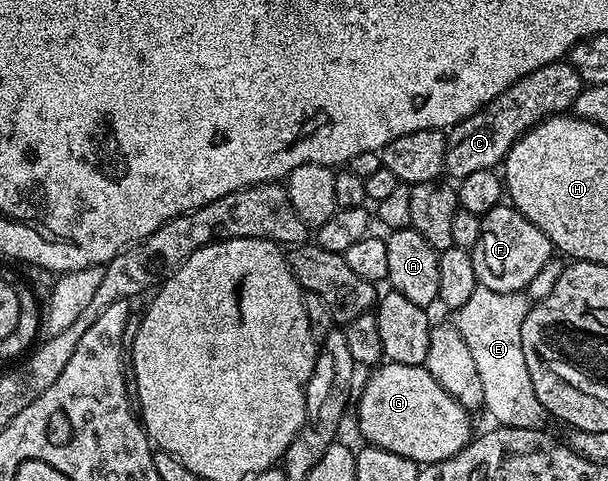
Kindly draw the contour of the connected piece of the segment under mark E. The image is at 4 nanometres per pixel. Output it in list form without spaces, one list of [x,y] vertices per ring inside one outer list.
[[[478,285],[473,296],[469,296],[469,300],[465,300],[465,304],[461,304],[461,308],[453,312],[453,325],[465,339],[465,345],[473,356],[473,364],[477,364],[485,410],[496,418],[494,421],[498,425],[533,430],[544,425],[545,411],[537,400],[537,392],[533,392],[533,380],[529,380],[529,368],[525,365],[525,352],[521,352],[521,324],[525,324],[528,309],[529,299],[526,293],[493,292]]]

